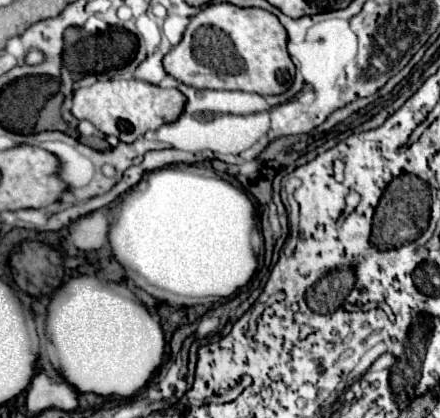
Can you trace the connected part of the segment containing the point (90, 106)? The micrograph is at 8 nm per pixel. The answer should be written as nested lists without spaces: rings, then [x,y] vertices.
[[[103,73],[87,74],[83,79],[91,79],[91,86],[80,87],[75,92],[71,114],[79,120],[89,120],[103,134],[113,134],[127,144],[135,142],[149,130],[157,130],[163,124],[175,122],[185,108],[185,96],[175,88],[163,90],[141,80],[113,80]]]

